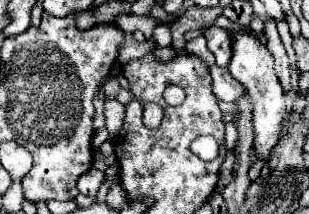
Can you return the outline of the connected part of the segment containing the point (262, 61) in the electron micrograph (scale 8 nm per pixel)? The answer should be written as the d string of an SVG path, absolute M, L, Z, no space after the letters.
M230 31L232 35L232 59L228 65L228 71L236 81L240 81L252 101L252 121L254 121L254 149L260 159L268 159L272 147L278 143L280 127L284 121L284 93L278 83L278 77L274 73L274 59L272 53L266 49L266 45L248 31Z

